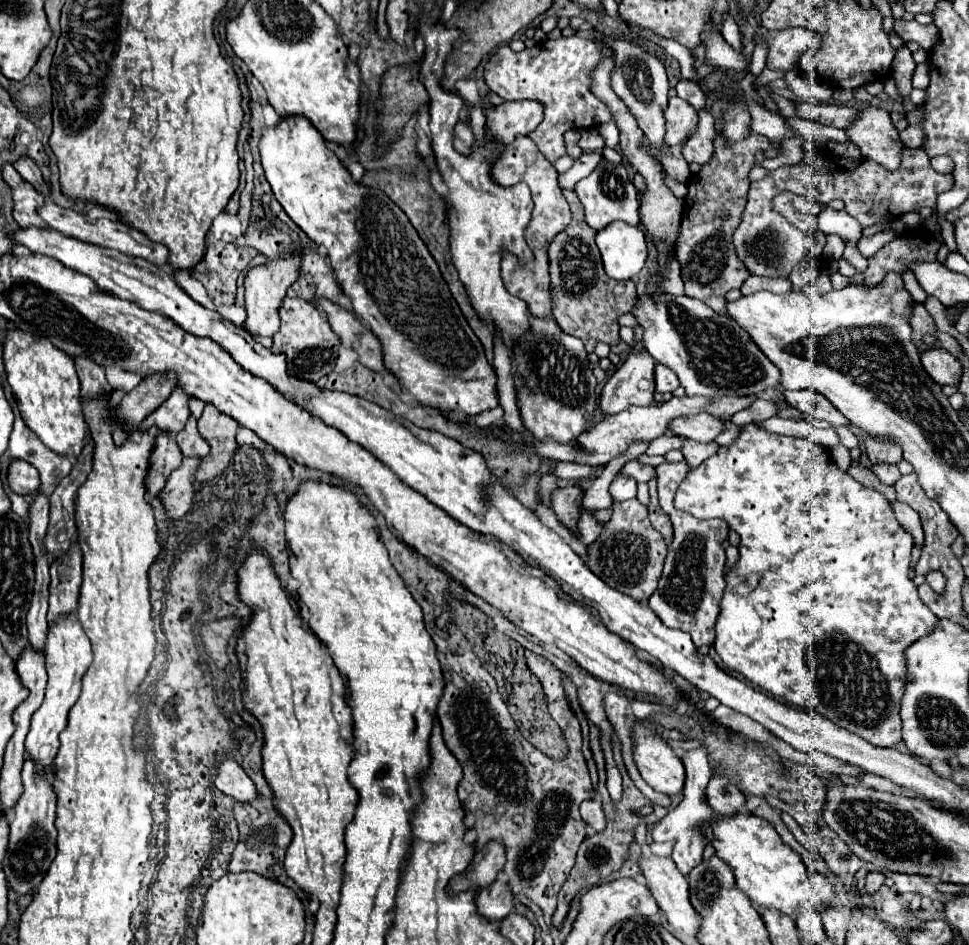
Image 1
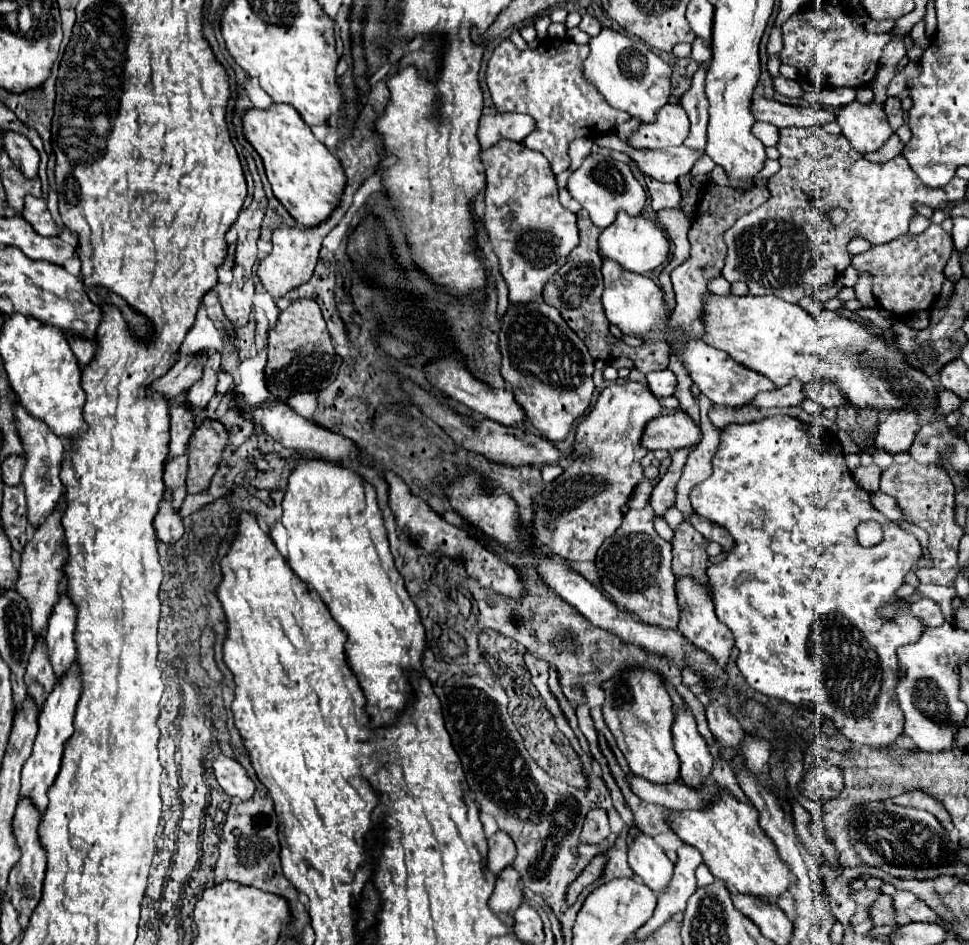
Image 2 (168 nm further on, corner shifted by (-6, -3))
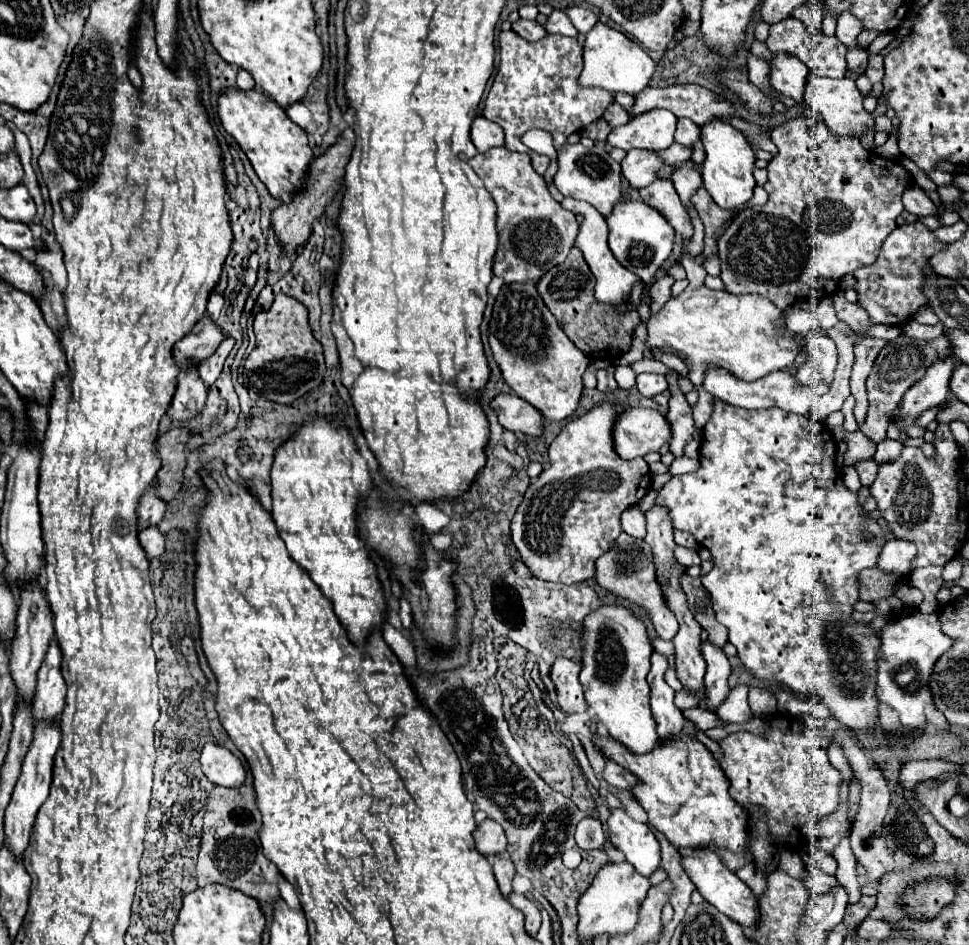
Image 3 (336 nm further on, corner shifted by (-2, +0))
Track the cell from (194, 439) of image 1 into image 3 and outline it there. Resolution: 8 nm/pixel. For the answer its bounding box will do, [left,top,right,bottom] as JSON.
[137,482,165,530]

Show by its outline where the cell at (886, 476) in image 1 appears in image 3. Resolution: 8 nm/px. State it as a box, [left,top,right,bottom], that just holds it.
[833,426,875,466]

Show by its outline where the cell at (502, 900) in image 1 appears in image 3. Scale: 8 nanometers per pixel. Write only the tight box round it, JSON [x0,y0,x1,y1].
[491,854,515,898]

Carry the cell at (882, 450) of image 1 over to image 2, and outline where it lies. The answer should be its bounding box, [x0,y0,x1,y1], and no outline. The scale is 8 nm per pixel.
[875,413,915,455]

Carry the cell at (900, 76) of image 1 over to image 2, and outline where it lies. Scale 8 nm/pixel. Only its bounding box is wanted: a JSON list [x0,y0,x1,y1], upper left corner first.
[885,99,903,131]

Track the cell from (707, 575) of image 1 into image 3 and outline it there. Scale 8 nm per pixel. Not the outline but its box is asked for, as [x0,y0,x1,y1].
[701,642,731,712]

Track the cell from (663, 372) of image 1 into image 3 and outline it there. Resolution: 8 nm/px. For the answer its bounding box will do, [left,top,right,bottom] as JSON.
[637,374,667,398]

